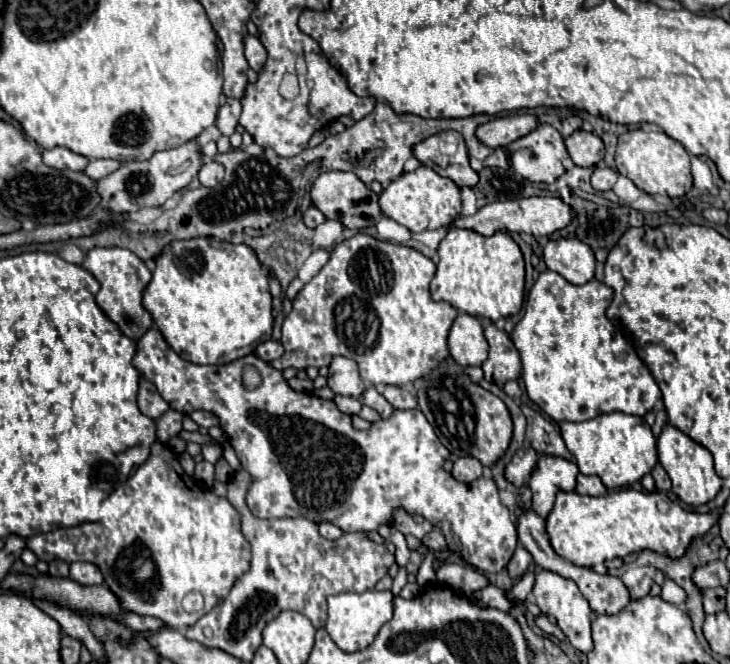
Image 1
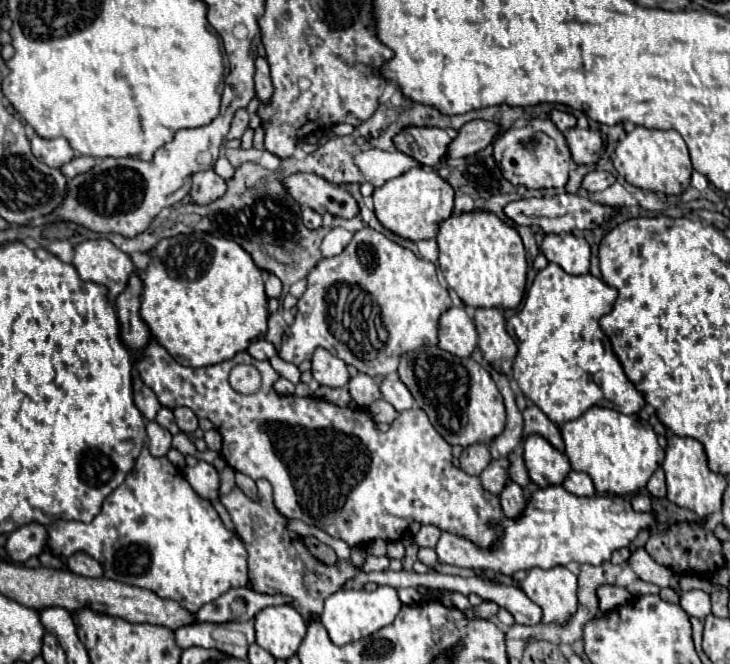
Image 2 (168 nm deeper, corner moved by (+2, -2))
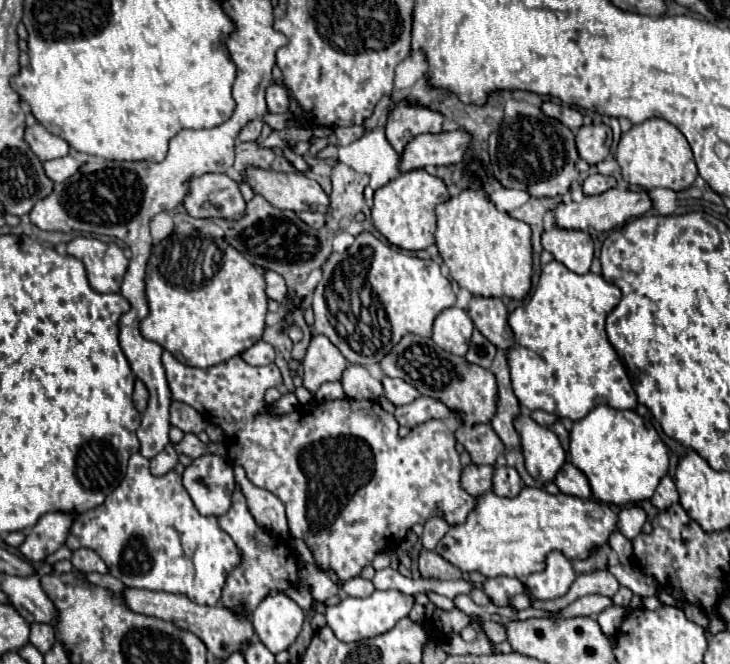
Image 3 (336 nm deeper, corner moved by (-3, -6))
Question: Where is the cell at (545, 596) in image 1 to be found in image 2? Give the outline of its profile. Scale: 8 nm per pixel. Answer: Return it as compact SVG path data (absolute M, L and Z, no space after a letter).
M555 566L549 570L533 568L527 572L527 578L521 582L523 592L541 606L543 622L565 622L577 610L577 576L569 572L565 566Z

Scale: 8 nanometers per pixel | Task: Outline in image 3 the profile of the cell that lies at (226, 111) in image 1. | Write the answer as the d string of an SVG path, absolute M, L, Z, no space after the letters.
M258 118L258 120L248 122L248 124L246 124L246 126L240 130L238 140L242 140L242 142L254 142L254 140L258 140L262 126L264 126L264 122L262 122L260 118Z

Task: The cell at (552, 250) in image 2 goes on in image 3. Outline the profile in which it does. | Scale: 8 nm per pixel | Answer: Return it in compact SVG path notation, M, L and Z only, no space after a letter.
M552 228L542 234L542 246L574 274L588 274L594 258L594 244L588 232Z

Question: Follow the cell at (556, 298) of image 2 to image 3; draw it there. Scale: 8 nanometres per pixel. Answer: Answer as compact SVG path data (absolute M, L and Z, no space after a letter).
M556 260L542 268L540 282L526 308L518 306L508 318L508 324L516 338L516 346L510 350L508 366L514 394L522 406L526 406L528 410L544 410L558 418L570 418L574 422L582 420L582 416L586 416L598 404L608 404L618 410L636 410L636 392L630 384L622 360L618 360L618 354L608 342L604 328L606 316L616 308L620 298L620 288L608 284L598 274L588 272L578 276Z

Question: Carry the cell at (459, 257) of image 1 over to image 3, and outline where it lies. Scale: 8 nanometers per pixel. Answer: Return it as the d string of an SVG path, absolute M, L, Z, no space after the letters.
M464 190L458 198L450 198L448 202L440 204L436 208L436 214L438 214L436 246L444 258L444 264L450 270L452 280L460 288L466 288L472 296L482 298L524 300L528 296L532 278L532 244L528 224L508 216L506 212L496 210L496 206L486 198L482 190Z

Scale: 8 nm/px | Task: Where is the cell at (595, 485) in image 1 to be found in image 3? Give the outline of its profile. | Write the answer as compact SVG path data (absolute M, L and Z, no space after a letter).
M566 462L562 466L562 470L558 472L554 482L560 488L560 492L564 492L564 494L572 494L578 498L590 498L592 496L586 476L582 476L582 472L578 472L578 468L574 468L570 462Z

